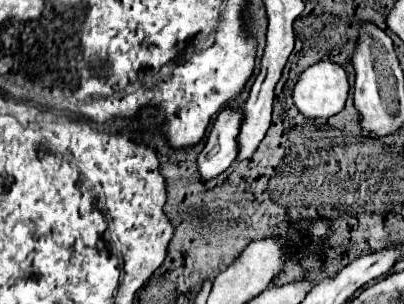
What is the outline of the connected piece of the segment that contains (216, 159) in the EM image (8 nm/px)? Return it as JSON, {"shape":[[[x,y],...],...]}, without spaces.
{"shape":[[[224,108],[214,126],[212,132],[198,156],[198,170],[202,178],[210,180],[222,174],[238,156],[238,134],[240,126],[244,120],[244,110],[242,108]]]}

